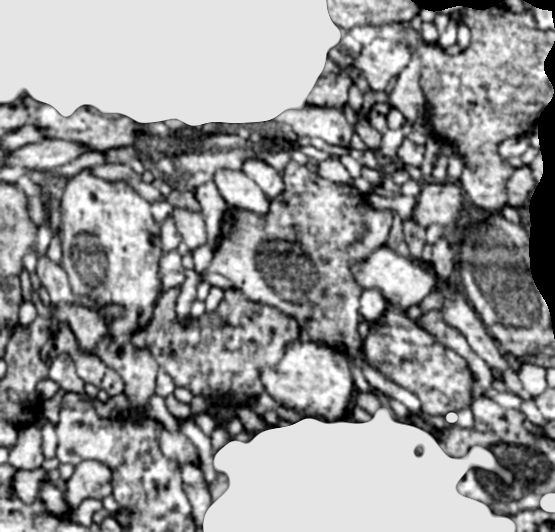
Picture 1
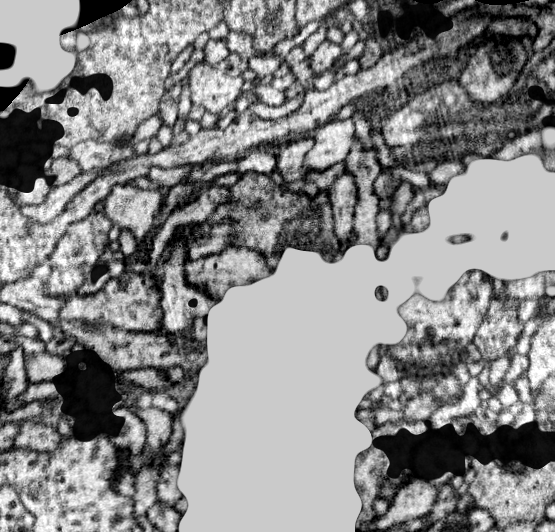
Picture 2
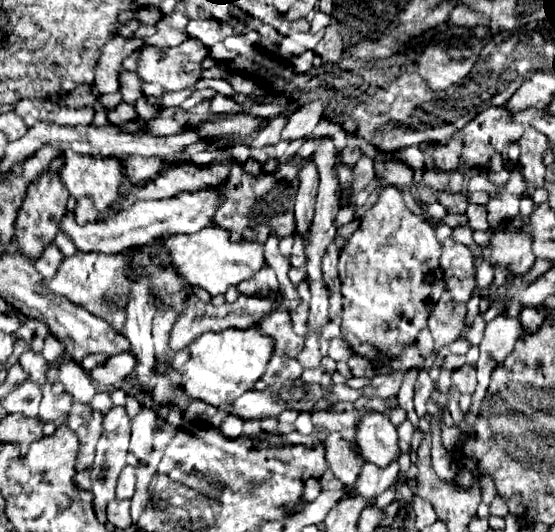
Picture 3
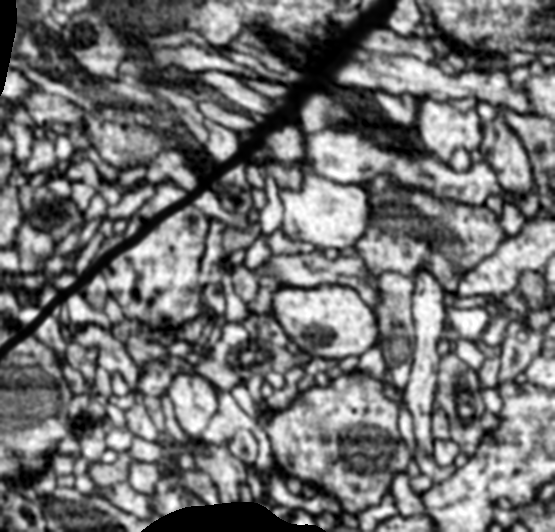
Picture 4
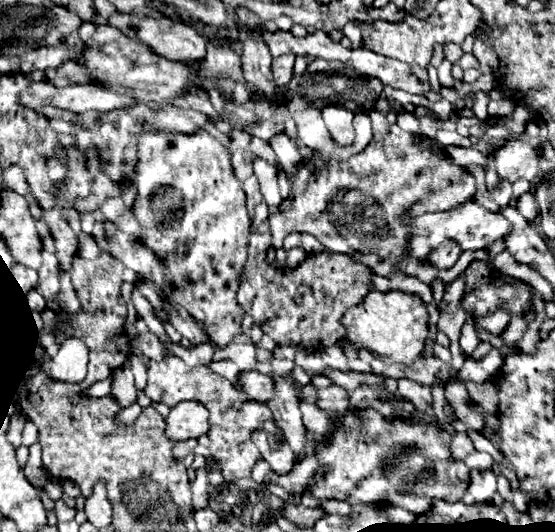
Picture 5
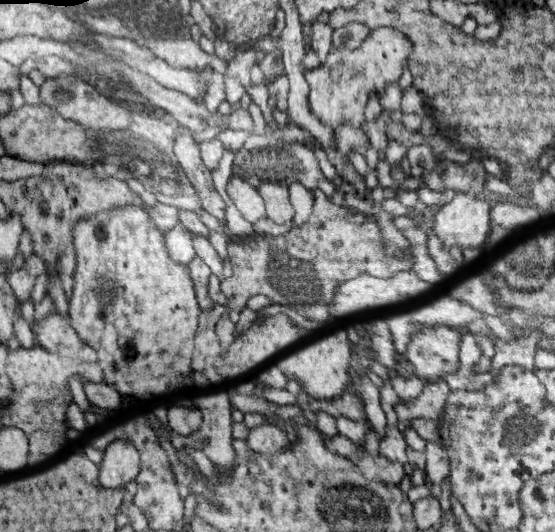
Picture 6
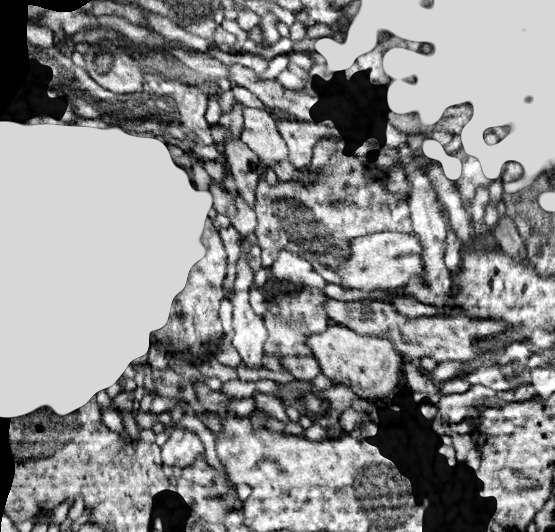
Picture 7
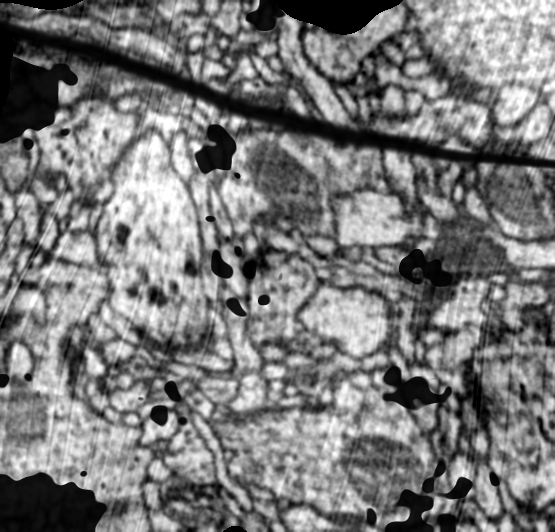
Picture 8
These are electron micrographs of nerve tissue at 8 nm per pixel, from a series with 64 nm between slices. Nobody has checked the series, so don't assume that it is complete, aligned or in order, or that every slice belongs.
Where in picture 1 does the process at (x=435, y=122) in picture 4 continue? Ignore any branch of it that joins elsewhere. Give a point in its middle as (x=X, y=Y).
(x=441, y=203)

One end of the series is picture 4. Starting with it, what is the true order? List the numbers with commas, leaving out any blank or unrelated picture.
4, 3, 2, 7, 8, 6, 5, 1

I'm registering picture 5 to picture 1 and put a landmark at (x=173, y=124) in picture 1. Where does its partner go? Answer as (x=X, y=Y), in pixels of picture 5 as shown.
(x=257, y=74)

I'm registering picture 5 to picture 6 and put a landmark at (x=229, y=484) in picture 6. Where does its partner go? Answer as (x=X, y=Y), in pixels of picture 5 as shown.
(x=294, y=442)

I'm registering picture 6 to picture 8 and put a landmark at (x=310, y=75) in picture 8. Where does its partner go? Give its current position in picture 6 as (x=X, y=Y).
(x=320, y=127)

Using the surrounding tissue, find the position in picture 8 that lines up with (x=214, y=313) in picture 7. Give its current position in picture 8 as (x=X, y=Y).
(x=199, y=307)

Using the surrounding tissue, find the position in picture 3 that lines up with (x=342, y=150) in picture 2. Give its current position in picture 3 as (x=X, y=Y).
(x=308, y=130)

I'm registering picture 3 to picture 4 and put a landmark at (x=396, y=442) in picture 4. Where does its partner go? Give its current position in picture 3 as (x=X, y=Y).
(x=161, y=498)

